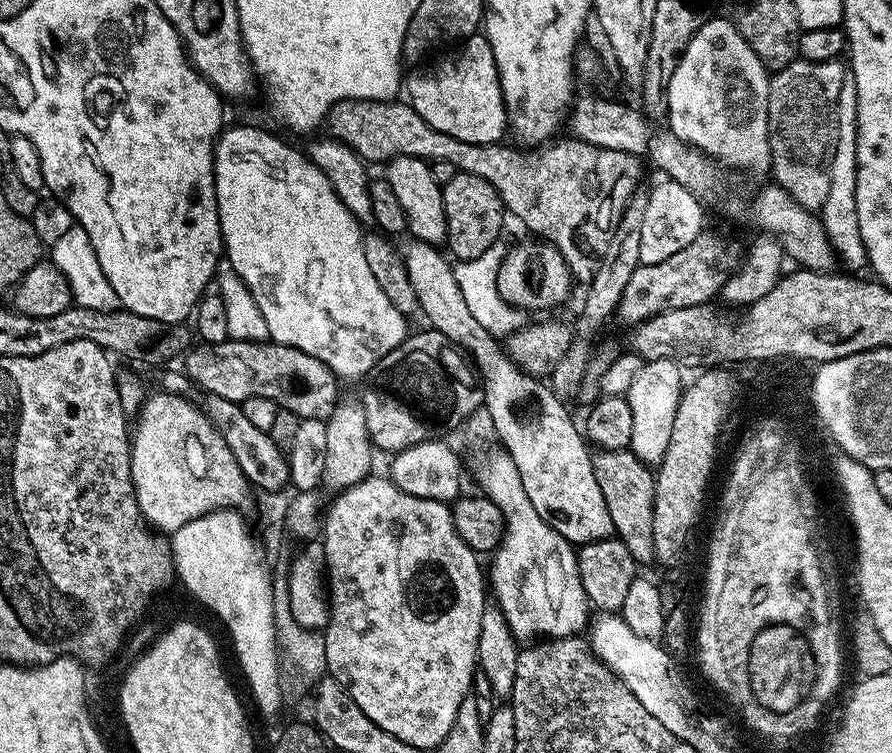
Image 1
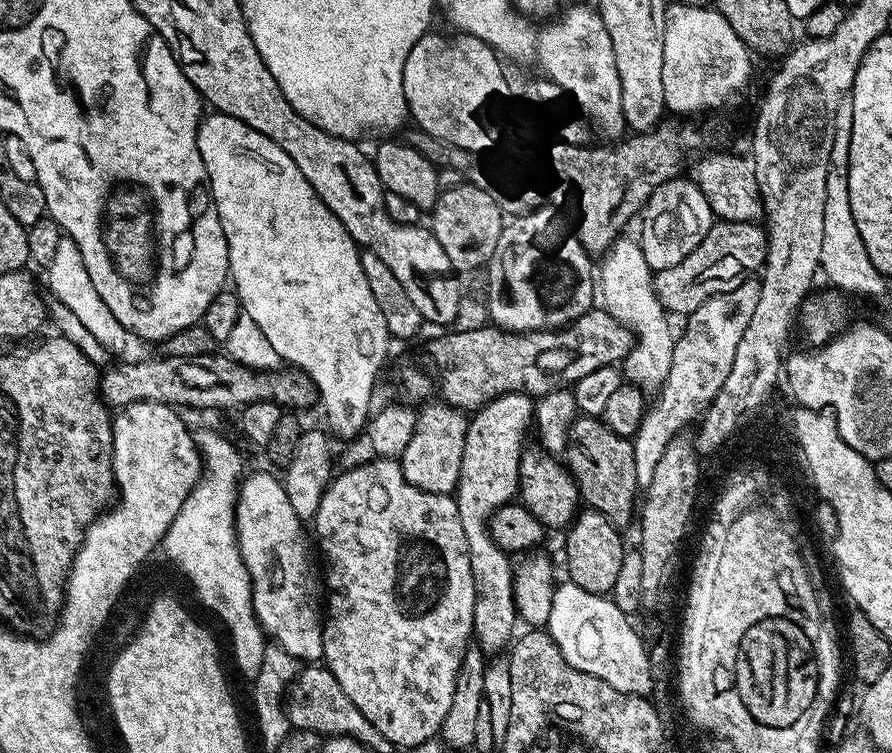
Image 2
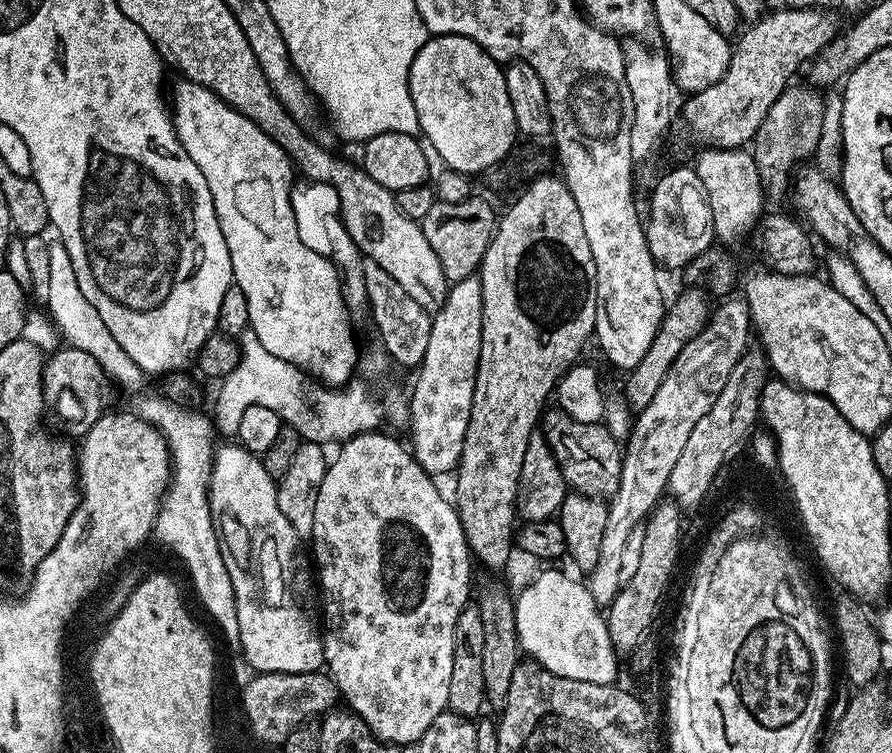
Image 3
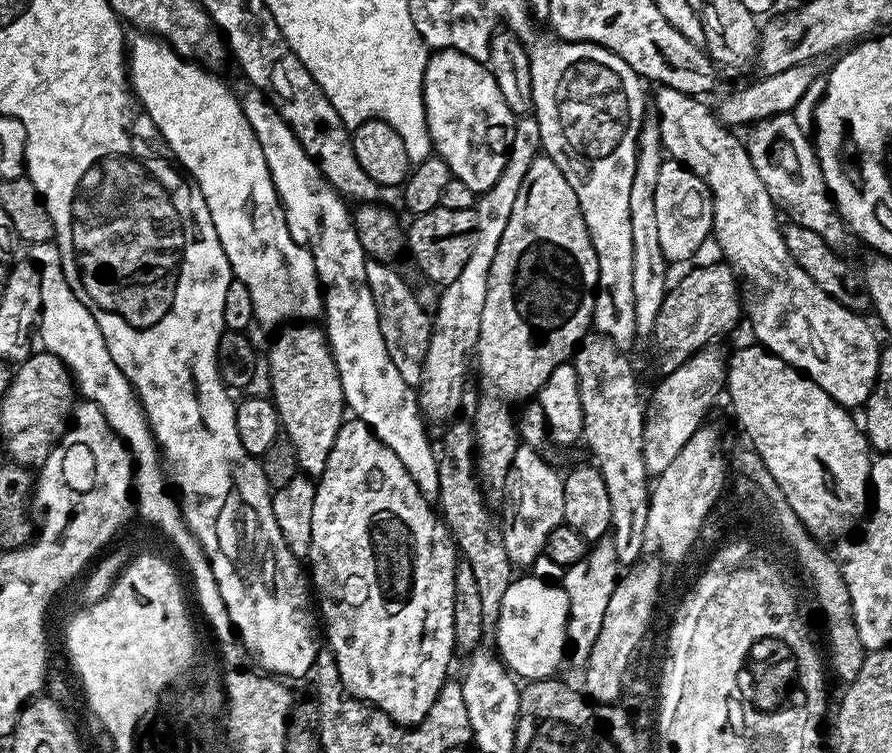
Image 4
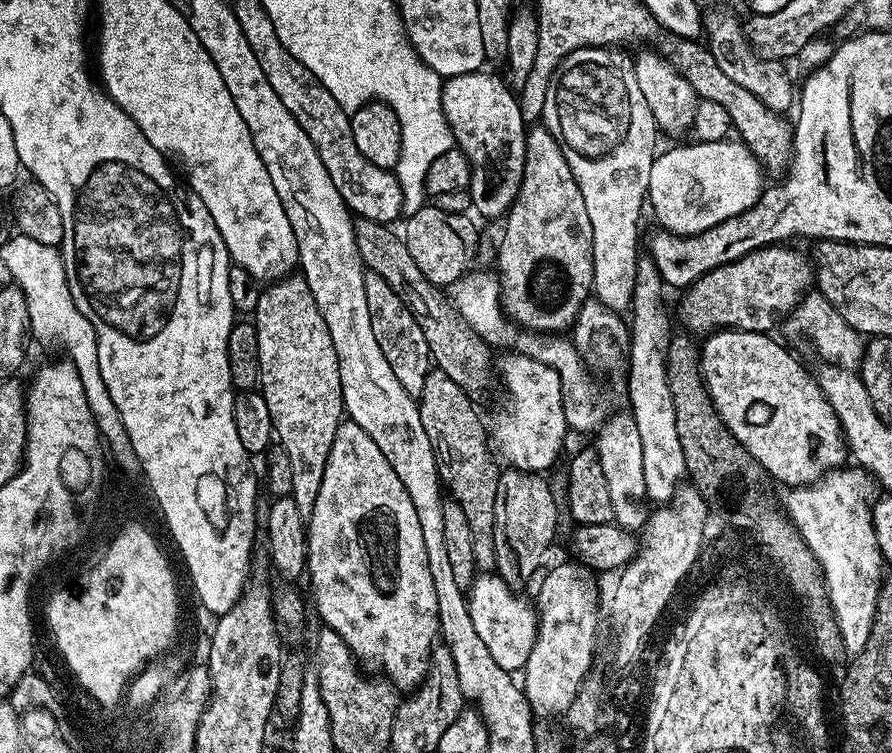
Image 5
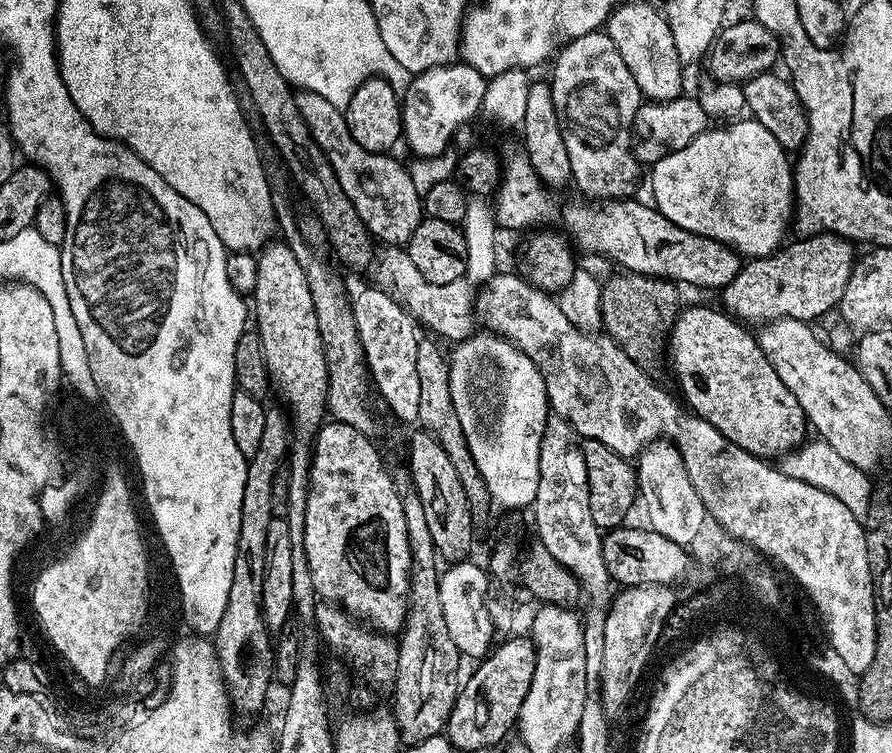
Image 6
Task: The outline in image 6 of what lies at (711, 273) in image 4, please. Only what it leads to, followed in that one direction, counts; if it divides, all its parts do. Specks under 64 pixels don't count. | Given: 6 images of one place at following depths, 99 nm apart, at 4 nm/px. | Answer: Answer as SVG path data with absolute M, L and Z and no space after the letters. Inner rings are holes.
M832 232L811 233L796 239L800 240L741 263L735 278L722 288L723 311L740 322L756 320L760 324L782 317L812 322L828 310L833 311L840 303L855 264L855 245Z

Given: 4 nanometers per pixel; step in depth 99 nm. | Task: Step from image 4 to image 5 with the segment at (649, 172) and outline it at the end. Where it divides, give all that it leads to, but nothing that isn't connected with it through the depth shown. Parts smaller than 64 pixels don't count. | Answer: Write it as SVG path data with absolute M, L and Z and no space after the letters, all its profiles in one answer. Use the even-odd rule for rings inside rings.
M649 256L639 257L636 261L636 274L632 306L630 309L630 351L628 353L628 375L626 377L626 393L634 422L638 426L638 438L642 438L642 475L646 478L646 494L649 501L656 506L664 506L676 495L686 476L682 442L678 442L678 426L674 422L674 398L670 398L668 382L668 316L662 312L662 298L666 285L657 267Z

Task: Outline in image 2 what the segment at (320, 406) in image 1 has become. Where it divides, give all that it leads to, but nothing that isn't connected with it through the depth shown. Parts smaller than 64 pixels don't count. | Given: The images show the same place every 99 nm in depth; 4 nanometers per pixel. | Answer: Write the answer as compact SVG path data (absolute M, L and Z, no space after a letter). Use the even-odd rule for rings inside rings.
M207 352L201 356L165 356L157 355L157 360L153 358L141 358L135 364L117 363L109 367L103 375L99 377L100 394L105 404L113 409L119 410L126 405L134 403L136 400L153 400L159 404L189 404L192 408L233 408L239 409L246 404L252 404L256 400L274 400L281 406L287 406L292 410L308 408L313 403L317 403L318 397L314 382L306 373L299 368L291 366L281 366L275 370L257 370L248 368L244 364L239 364L237 360L232 360L227 354L217 354Z

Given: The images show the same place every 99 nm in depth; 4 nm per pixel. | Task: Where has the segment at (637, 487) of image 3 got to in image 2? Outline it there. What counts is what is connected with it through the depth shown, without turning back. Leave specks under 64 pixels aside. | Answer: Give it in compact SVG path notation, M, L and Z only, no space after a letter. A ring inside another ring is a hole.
M753 278L742 282L742 286L734 286L734 290L726 290L702 302L698 310L687 313L688 325L672 345L670 374L655 397L656 405L647 409L642 426L632 440L634 468L641 489L647 490L650 486L658 462L662 454L666 454L666 446L670 446L672 439L681 435L687 429L684 427L692 419L695 421L712 403L718 390L722 390L722 382L726 382L726 374L730 374L730 366L734 366L738 342L742 342L742 334L746 334L746 326L750 326L759 297L760 281Z

